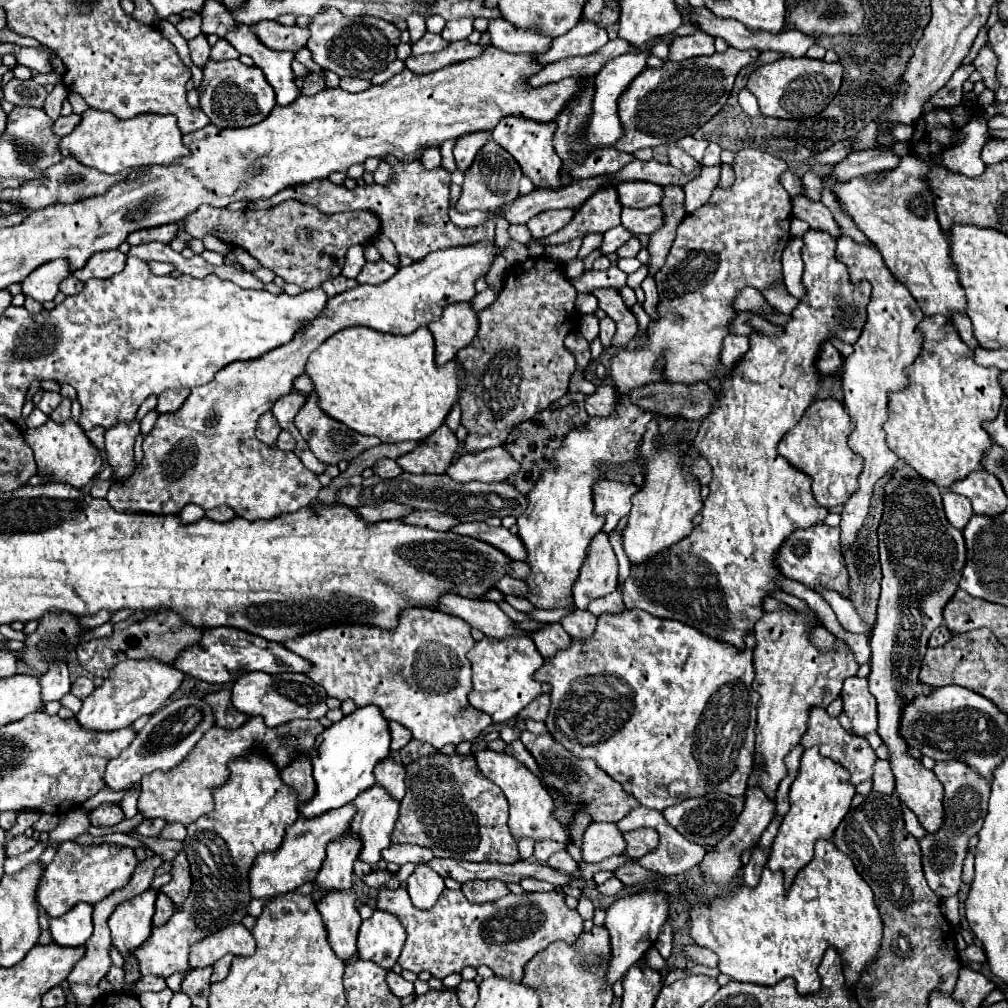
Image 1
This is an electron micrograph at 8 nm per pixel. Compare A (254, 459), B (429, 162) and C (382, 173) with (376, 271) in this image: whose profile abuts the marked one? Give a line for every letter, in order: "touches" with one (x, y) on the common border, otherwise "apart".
A: touches (380, 283)
B: apart
C: apart

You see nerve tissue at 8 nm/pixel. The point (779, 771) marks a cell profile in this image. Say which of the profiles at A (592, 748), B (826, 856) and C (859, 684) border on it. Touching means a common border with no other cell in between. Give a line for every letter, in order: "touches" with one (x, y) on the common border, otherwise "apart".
A: touches (756, 705)
B: apart
C: touches (843, 684)

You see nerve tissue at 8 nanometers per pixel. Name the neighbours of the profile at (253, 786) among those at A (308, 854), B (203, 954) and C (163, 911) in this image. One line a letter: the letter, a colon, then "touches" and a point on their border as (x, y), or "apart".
A: touches (266, 851)
B: touches (204, 937)
C: touches (166, 921)

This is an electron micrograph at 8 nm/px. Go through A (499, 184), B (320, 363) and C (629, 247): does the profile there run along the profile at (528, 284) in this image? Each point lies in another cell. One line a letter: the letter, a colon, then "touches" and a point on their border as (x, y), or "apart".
A: apart
B: touches (459, 389)
C: apart

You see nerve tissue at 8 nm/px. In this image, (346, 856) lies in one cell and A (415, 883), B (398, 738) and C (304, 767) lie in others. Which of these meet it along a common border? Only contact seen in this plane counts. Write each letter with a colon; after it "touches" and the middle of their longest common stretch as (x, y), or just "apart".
A: apart
B: apart
C: apart

